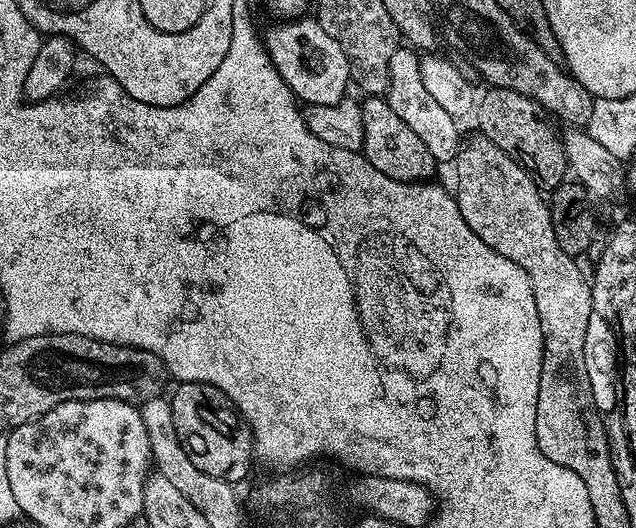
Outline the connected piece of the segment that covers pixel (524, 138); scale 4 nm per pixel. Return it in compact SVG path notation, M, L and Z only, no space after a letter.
M494 86L486 89L488 92L478 97L474 106L478 131L483 132L494 145L513 158L535 180L540 189L554 190L568 179L569 169L567 155L563 145L563 137L556 121L552 119L546 108L520 92L508 88Z

